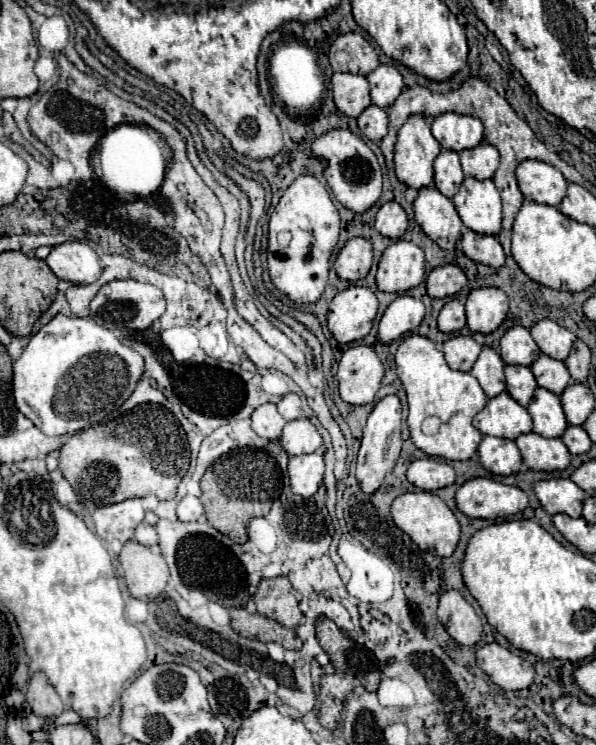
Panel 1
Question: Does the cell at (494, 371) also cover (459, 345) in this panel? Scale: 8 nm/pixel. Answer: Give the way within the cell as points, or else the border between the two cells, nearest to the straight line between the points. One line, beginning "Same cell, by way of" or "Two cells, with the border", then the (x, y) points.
Two cells, with the border (470, 373), (483, 347)

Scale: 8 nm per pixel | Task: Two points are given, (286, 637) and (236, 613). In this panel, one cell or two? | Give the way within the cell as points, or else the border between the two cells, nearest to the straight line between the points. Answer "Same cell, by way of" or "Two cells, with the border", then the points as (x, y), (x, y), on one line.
Same cell, by way of (261, 626)

